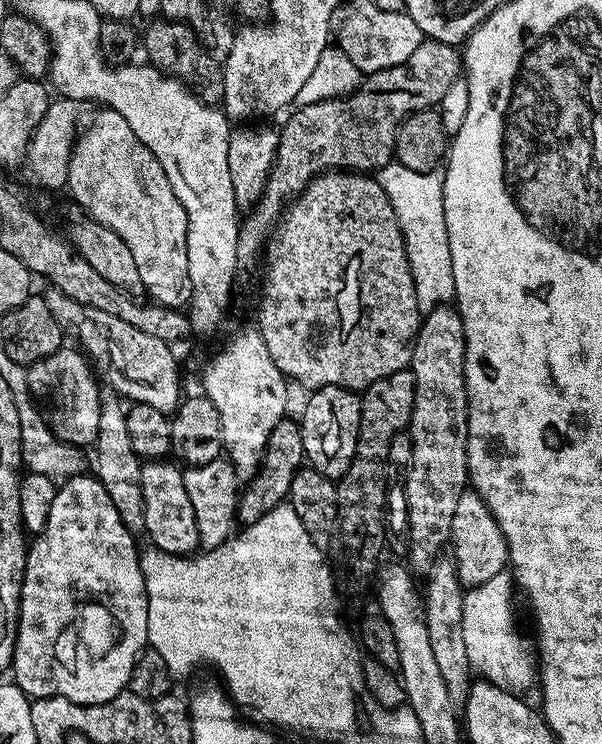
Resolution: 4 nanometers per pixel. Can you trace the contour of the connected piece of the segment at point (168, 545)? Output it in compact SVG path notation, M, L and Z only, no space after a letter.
M161 458L142 463L144 532L152 539L149 540L151 547L166 550L166 554L191 556L200 548L198 522L194 522L194 506L190 506L190 494L186 494L183 471L168 462Z

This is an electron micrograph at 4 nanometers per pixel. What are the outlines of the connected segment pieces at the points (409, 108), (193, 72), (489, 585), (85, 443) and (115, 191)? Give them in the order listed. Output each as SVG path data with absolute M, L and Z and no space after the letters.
M424 38L406 62L367 73L359 88L348 95L299 105L295 109L297 112L279 129L277 154L260 200L245 215L249 216L240 220L237 269L244 273L261 267L266 241L285 209L286 201L303 192L313 176L333 170L376 174L393 163L398 126L412 112L435 109L461 72L462 56L453 45Z
M156 18L151 21L152 24L145 32L142 32L142 52L145 52L147 63L153 68L157 68L159 72L164 72L167 76L173 76L175 80L188 87L191 92L199 96L203 104L219 105L224 99L224 70L219 59L215 60L211 56L209 49L205 45L200 44L198 38L190 26L180 21L172 21L165 18Z
M505 570L494 574L487 582L468 588L464 593L462 631L466 638L466 654L473 673L481 680L489 680L498 690L523 697L538 678L538 664L534 652L528 649L520 628L516 625L516 608L512 605L514 577Z
M61 346L54 354L30 365L28 391L42 405L48 428L61 442L73 444L75 448L87 449L95 445L98 438L102 391L96 385L97 373L87 355L75 347L68 347Z
M101 107L99 111L100 113L89 122L88 129L85 132L83 129L72 145L72 157L68 163L67 191L72 191L71 199L79 204L88 215L93 216L98 222L102 222L102 226L114 230L114 234L118 234L118 238L122 238L122 242L126 242L126 247L129 248L130 255L134 258L135 265L138 266L140 288L143 291L148 291L152 295L149 297L159 305L164 305L167 308L183 309L192 298L190 266L188 265L188 219L186 218L186 210L182 206L182 202L174 194L174 190L170 186L158 158L154 158L154 154L150 154L150 150L146 150L146 146L138 138L138 134L134 134L134 130L130 130L130 122L126 122L126 118L122 118L122 114L118 114L112 108Z

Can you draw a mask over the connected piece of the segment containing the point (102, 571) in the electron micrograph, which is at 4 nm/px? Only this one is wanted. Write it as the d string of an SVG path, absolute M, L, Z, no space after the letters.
M81 474L72 476L57 487L54 502L50 505L50 514L46 518L46 526L35 533L33 542L24 557L24 574L20 577L20 619L16 621L16 645L10 665L15 684L30 698L45 696L61 696L75 704L105 704L127 689L128 679L134 670L134 662L140 651L148 642L148 599L144 575L140 569L140 552L122 518L118 518L118 510L114 510L114 502L110 502L110 494L106 494L106 486L97 480L95 475Z

